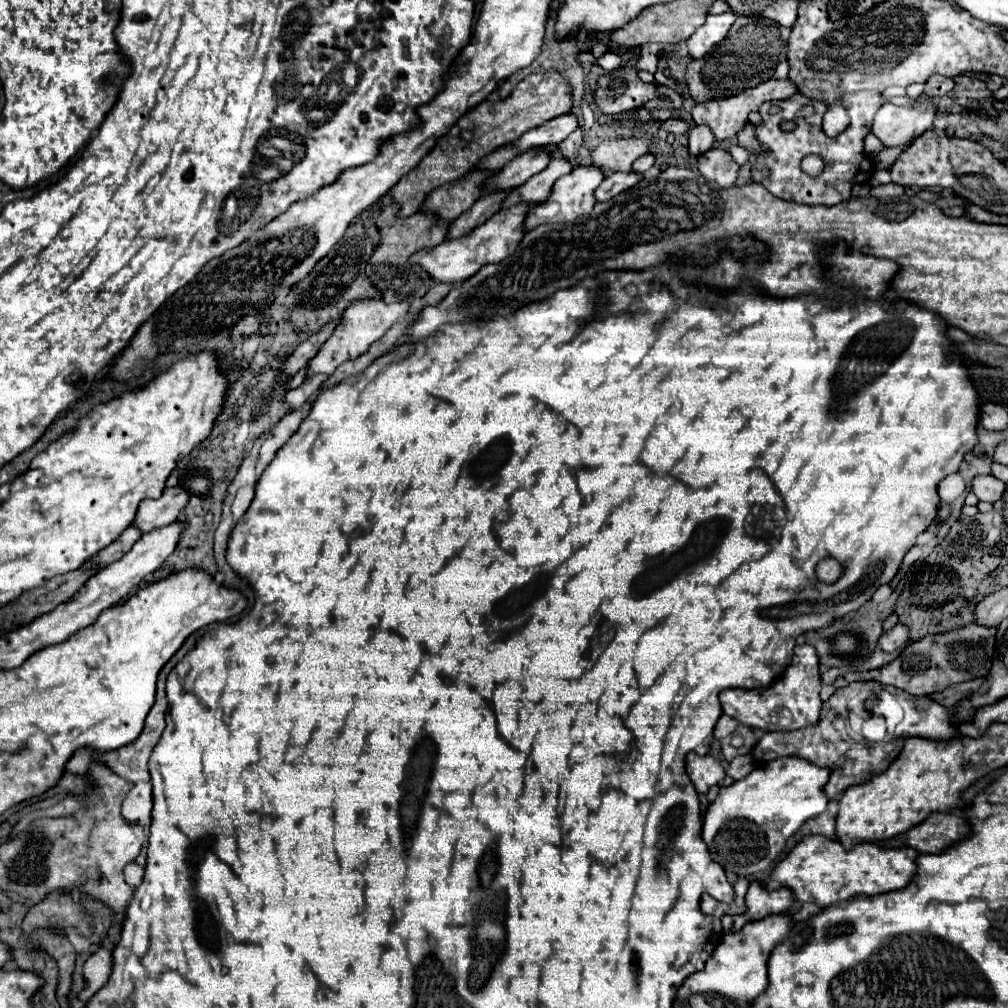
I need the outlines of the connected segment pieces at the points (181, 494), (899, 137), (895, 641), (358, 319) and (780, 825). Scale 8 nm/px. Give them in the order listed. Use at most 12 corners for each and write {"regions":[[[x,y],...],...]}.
{"regions":[[[164,489],[140,503],[132,527],[140,533],[178,519],[188,491]],[[884,103],[872,133],[884,147],[904,147],[932,127],[934,105]],[[894,625],[882,633],[878,647],[886,653],[908,645],[908,629]],[[352,303],[308,361],[306,379],[332,375],[378,341],[406,311]],[[800,757],[720,787],[700,831],[740,877],[766,871],[828,775]]]}

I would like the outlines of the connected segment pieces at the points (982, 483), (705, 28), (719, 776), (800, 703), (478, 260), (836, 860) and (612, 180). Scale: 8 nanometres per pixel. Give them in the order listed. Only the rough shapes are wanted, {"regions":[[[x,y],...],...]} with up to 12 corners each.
{"regions":[[[992,475],[972,479],[972,493],[980,501],[996,503],[1004,483]],[[732,11],[708,15],[686,41],[690,57],[702,59],[728,35]],[[686,755],[686,773],[698,793],[724,779],[712,755]],[[816,649],[766,689],[724,689],[728,717],[764,731],[816,725]],[[528,205],[498,211],[468,235],[415,253],[438,283],[500,263],[524,237]],[[808,835],[766,885],[830,907],[908,887],[912,847]],[[610,173],[596,189],[596,201],[614,199],[640,181],[638,173]]]}

